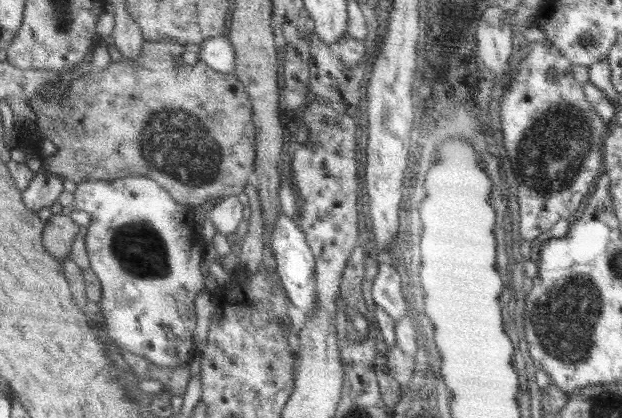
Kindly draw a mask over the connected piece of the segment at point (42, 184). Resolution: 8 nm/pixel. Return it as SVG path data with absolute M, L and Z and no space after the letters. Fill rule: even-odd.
M41 166L31 183L22 191L22 200L27 209L37 212L43 207L50 208L63 192L64 180L46 171Z

